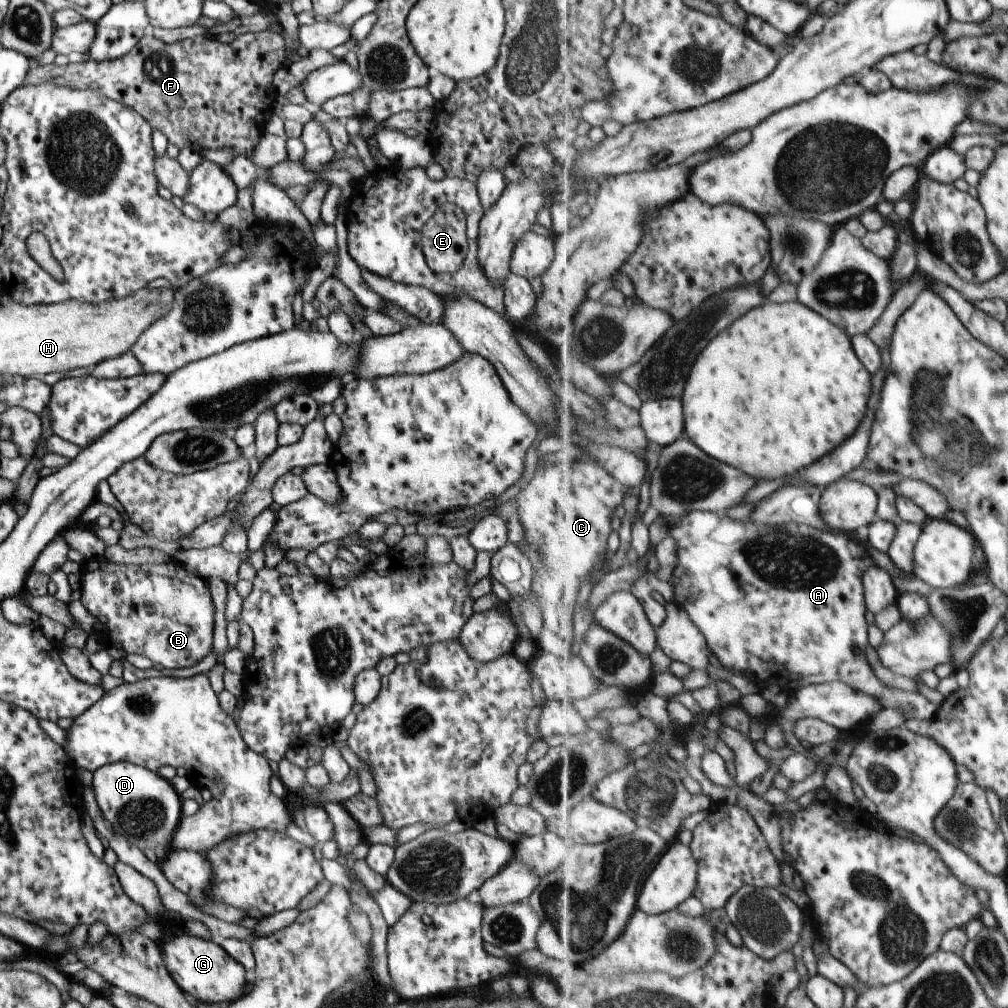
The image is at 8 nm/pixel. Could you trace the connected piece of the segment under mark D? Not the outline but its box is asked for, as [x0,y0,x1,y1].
[90,761,181,850]

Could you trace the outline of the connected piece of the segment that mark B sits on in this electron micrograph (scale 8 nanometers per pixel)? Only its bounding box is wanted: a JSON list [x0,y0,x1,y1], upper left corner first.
[79,560,212,670]

